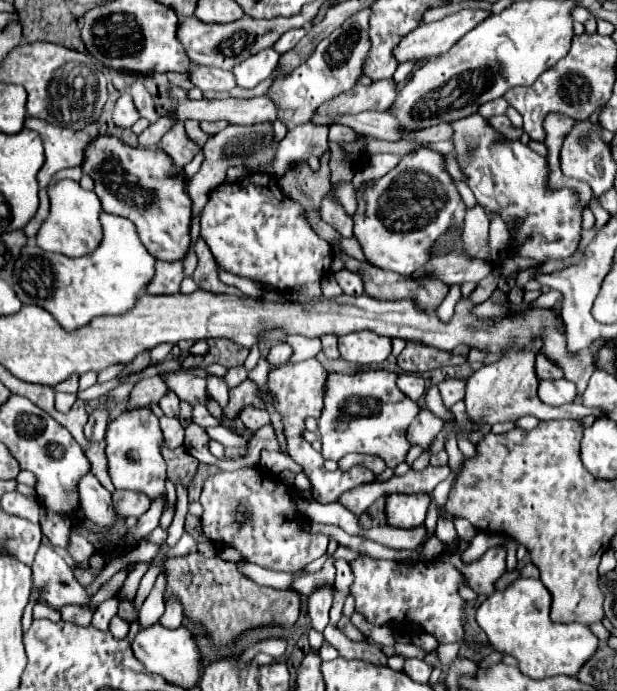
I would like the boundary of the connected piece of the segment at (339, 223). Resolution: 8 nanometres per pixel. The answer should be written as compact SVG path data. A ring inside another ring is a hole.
M325 195L319 205L319 217L329 223L341 237L353 237L353 221L339 203L339 199L333 199L331 195Z

